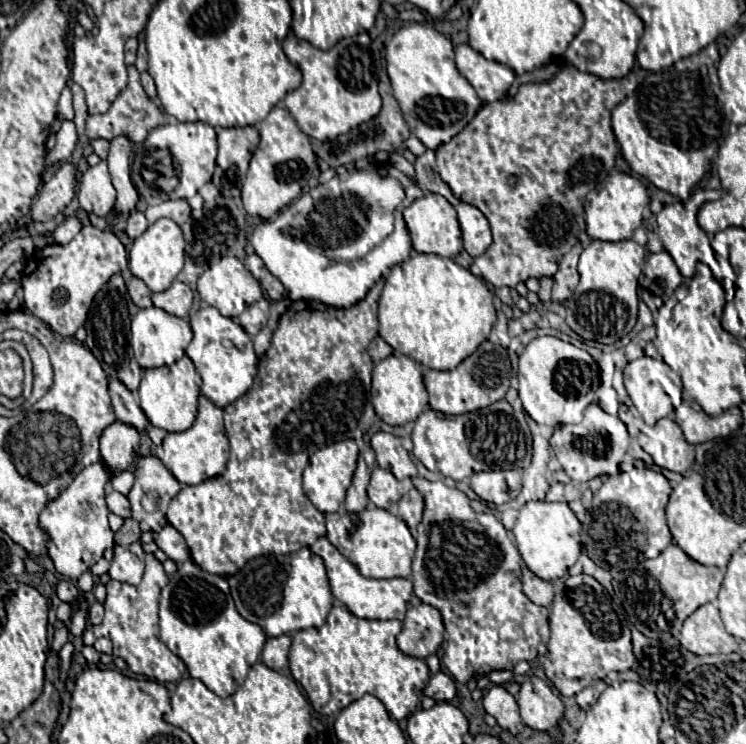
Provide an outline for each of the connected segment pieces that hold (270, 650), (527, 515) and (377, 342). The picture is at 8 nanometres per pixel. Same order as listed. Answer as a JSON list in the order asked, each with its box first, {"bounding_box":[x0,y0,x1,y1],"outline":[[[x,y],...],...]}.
[{"bounding_box":[261,634,291,672],"outline":[[[283,634],[277,638],[267,638],[261,662],[277,672],[287,672],[289,666],[289,648],[291,648],[291,636]]]},{"bounding_box":[513,502,581,582],"outline":[[[527,502],[519,510],[519,518],[515,522],[513,534],[519,548],[519,554],[527,568],[539,576],[541,580],[555,582],[567,574],[567,570],[577,562],[581,554],[579,544],[581,524],[571,512],[571,508],[563,502]]]},{"bounding_box":[369,336,393,364],"outline":[[[379,336],[377,338],[373,338],[373,342],[369,344],[369,356],[373,358],[373,362],[377,364],[379,360],[383,360],[385,356],[389,356],[393,350],[391,350],[391,346],[385,342],[385,340],[381,340]]]}]

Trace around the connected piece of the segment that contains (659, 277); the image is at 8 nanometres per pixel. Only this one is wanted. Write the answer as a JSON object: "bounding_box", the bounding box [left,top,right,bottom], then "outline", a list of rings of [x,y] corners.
{"bounding_box":[638,250,683,300],"outline":[[[661,250],[657,254],[647,254],[638,282],[641,287],[649,287],[653,294],[667,300],[681,284],[681,280],[683,276],[679,274],[673,258]]]}

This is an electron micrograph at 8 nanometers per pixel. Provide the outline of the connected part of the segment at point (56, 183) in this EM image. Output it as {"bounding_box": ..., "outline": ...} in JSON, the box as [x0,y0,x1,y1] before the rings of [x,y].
{"bounding_box":[31,164,75,224],"outline":[[[65,164],[45,180],[41,192],[37,194],[31,206],[33,222],[41,224],[51,218],[57,218],[61,212],[65,212],[67,204],[73,198],[75,198],[75,166]]]}

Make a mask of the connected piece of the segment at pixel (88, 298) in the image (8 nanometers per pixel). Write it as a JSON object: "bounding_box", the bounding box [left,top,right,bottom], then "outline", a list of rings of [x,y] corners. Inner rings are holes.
{"bounding_box":[23,226,127,338],"outline":[[[83,226],[81,232],[67,244],[51,244],[33,254],[23,270],[25,306],[41,318],[59,336],[71,338],[87,320],[87,312],[99,288],[127,266],[127,252],[113,232],[95,226]]]}

